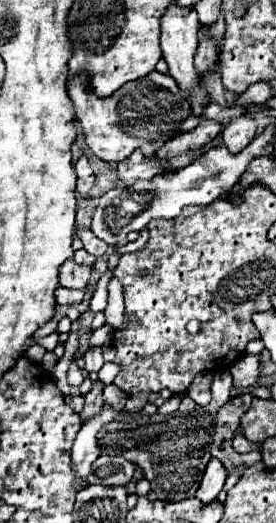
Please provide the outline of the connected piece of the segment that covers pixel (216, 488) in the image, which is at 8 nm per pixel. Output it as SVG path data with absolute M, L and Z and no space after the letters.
M211 460L205 474L203 474L203 480L201 480L201 486L197 490L197 498L201 500L203 506L211 504L217 494L223 490L223 484L225 484L225 478L227 478L227 472L223 470L221 462L219 460Z

